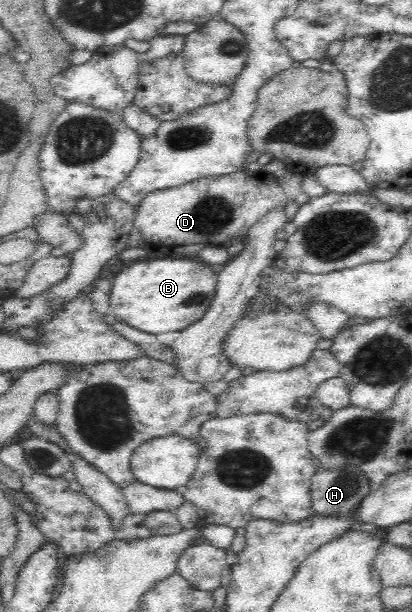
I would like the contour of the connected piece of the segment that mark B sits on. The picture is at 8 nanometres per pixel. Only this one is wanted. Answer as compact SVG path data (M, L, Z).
M146 260L124 266L113 279L108 298L109 312L115 314L117 321L149 335L183 331L207 312L214 298L217 275L210 266L190 260Z

